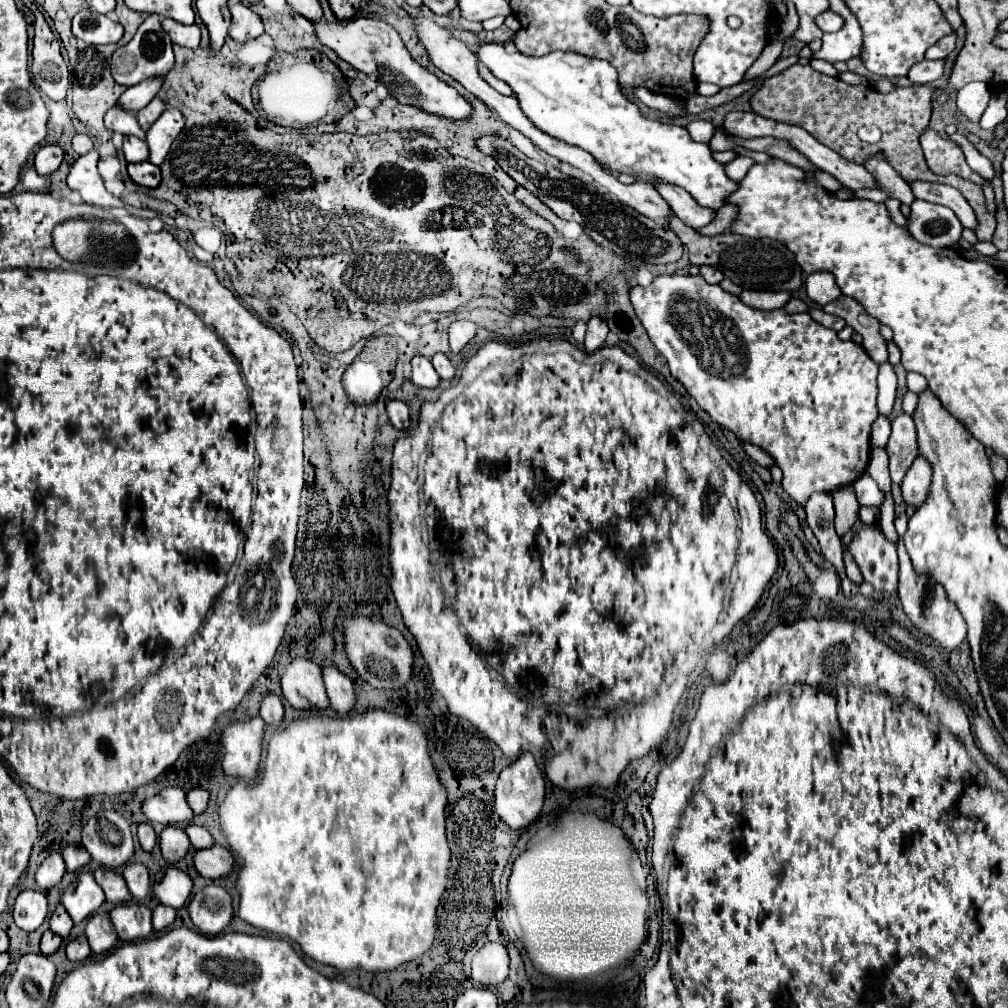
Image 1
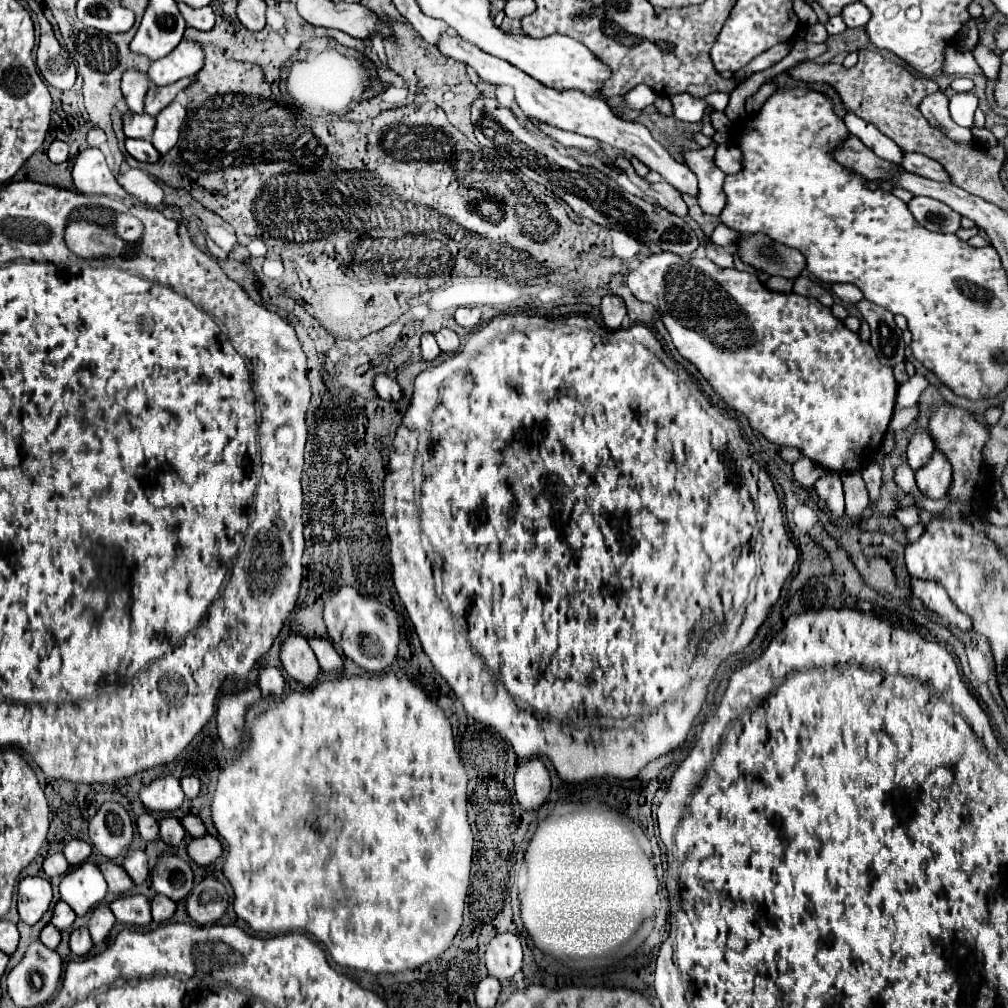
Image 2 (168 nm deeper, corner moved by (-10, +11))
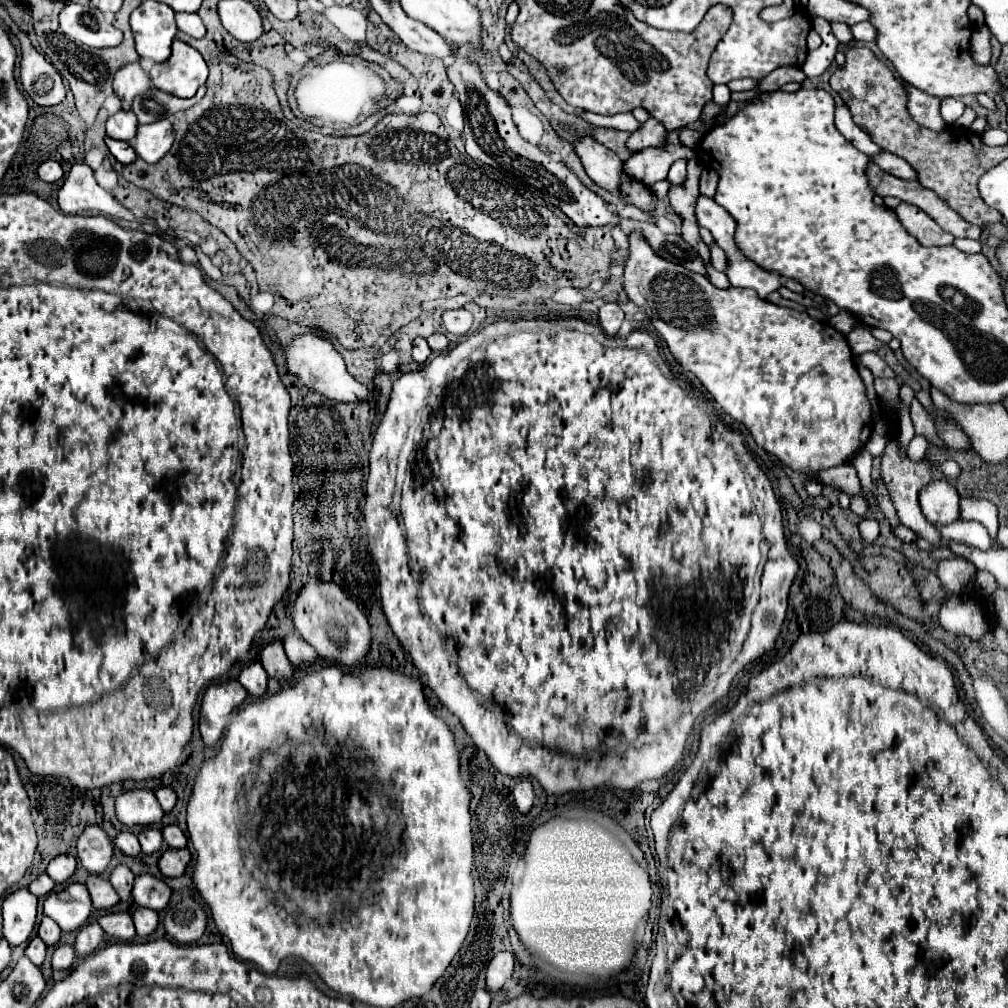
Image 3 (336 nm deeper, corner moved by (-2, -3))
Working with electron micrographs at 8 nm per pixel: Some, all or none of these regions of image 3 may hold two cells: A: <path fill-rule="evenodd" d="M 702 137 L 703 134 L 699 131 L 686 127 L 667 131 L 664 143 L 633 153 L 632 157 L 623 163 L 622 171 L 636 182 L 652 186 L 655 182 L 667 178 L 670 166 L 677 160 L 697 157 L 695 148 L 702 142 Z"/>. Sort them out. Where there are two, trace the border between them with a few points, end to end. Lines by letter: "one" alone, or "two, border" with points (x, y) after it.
A: two, border (682, 129), (679, 132), (679, 139), (687, 147), (694, 148)

